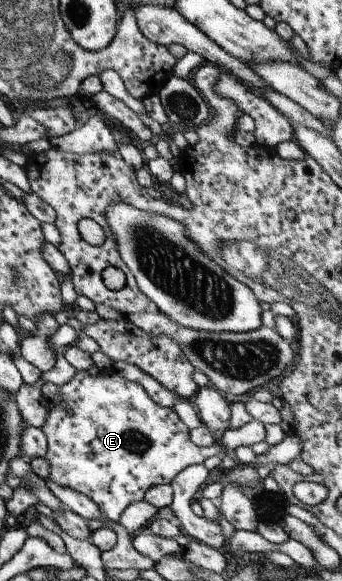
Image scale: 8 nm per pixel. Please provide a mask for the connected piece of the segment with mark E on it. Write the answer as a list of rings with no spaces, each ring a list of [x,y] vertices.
[[[107,370],[90,375],[86,371],[78,371],[59,388],[62,397],[60,402],[48,406],[44,424],[40,427],[47,443],[43,458],[48,461],[48,475],[43,481],[54,481],[58,486],[72,489],[81,495],[86,495],[96,503],[101,516],[108,517],[114,523],[118,522],[120,513],[132,503],[142,501],[144,493],[161,484],[170,484],[182,469],[193,464],[200,464],[204,459],[217,455],[218,452],[233,451],[240,445],[252,446],[263,442],[265,437],[264,425],[252,419],[238,429],[229,429],[217,436],[207,447],[192,443],[189,430],[178,419],[172,408],[162,408],[154,401],[138,383],[122,379],[116,372]]]

